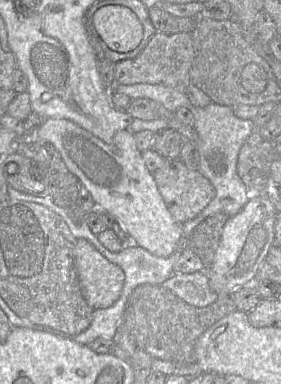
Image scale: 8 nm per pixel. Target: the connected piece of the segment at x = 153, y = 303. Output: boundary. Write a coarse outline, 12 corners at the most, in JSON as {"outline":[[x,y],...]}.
{"outline":[[161,285],[128,297],[123,325],[137,347],[196,362],[198,337],[236,310],[230,296],[198,308]]}

